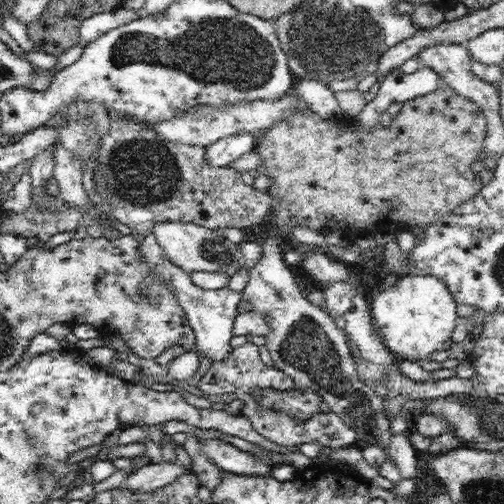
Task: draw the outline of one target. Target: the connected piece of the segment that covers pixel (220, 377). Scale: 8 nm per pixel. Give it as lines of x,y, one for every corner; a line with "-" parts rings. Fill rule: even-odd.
254,342
242,344
234,349
232,356
224,364
212,366
199,380
198,387
208,394
236,394
236,398
244,401
242,414
252,421
256,431
272,441
286,445
301,445
317,440
325,448
332,450
352,445
357,438
356,429
348,425
339,414
318,410
312,411
302,419
298,413
292,413
278,403
278,400
284,398
296,398
301,390
296,387
294,379
282,372
272,361
267,359
262,362
262,356
265,354
-
270,394
275,399
268,403
266,400

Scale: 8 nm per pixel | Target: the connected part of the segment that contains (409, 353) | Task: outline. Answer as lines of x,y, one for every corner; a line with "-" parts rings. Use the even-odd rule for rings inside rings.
412,273
397,277
387,285
380,285
372,294
369,309
376,333
392,353
400,353
408,360
426,360
428,354
438,350
441,343
450,338
458,316
456,303
448,283
440,277

